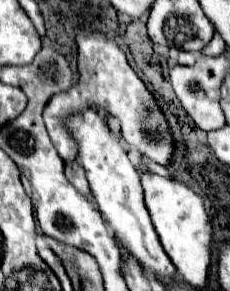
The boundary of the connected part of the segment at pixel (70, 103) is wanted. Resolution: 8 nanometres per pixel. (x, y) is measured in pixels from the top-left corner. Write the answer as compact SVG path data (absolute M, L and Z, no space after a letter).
M82 27L76 29L76 43L78 43L78 73L80 73L78 81L72 85L72 91L54 95L43 111L43 120L49 137L62 161L68 163L74 157L78 157L76 141L72 139L68 127L64 125L64 119L68 119L68 115L78 115L88 107L96 107L100 113L108 113L120 121L122 139L130 147L136 147L136 151L148 157L150 161L168 167L176 151L174 137L168 129L164 115L160 115L158 105L152 103L154 97L148 91L146 83L128 65L124 51L104 33L84 31Z

